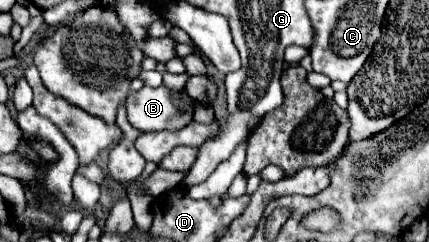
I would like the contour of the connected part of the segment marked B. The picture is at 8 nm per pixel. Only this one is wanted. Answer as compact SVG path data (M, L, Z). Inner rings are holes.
M144 86L138 92L130 92L126 98L126 110L128 110L128 122L140 130L140 132L158 132L158 130L180 130L186 124L192 122L194 110L196 110L198 102L194 98L188 96L188 92L182 90L172 90L168 86L160 86L160 88L148 88ZM174 96L180 96L180 100L186 104L184 110L180 110L174 102Z

